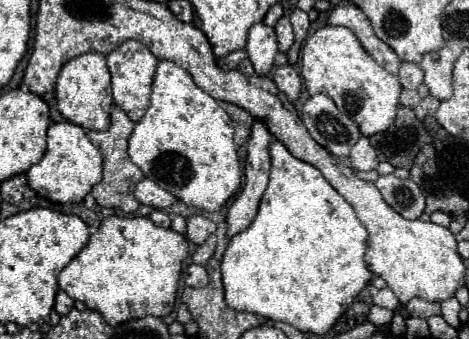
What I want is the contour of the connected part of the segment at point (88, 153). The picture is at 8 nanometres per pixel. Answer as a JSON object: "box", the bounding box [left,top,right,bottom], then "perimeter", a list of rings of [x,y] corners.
{"box":[26,122,102,204],"perimeter":[[[58,122],[48,128],[48,148],[38,164],[26,172],[28,186],[58,204],[79,203],[102,180],[102,154],[88,140],[84,128],[72,122]]]}

